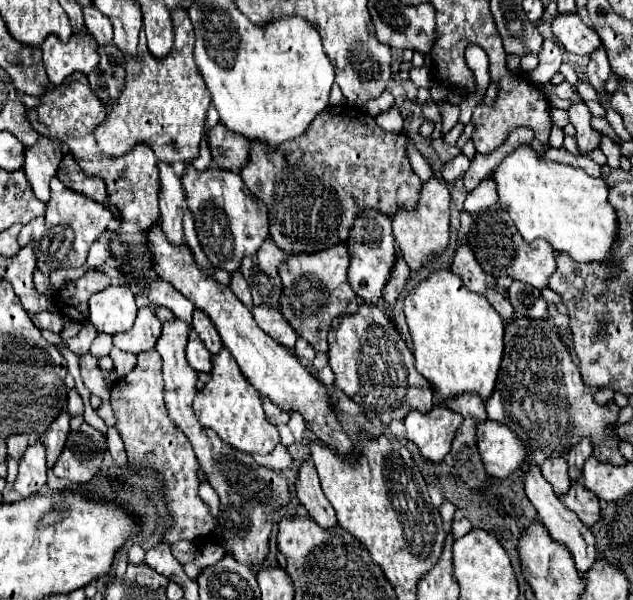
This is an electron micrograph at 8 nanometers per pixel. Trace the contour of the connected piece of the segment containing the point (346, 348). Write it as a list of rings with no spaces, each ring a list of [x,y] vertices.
[[[361,304],[355,316],[341,316],[331,324],[329,332],[329,366],[335,374],[335,384],[359,404],[359,408],[381,424],[401,420],[409,410],[429,412],[433,408],[433,392],[427,380],[413,366],[413,354],[401,334],[391,324],[391,318],[375,304]]]

